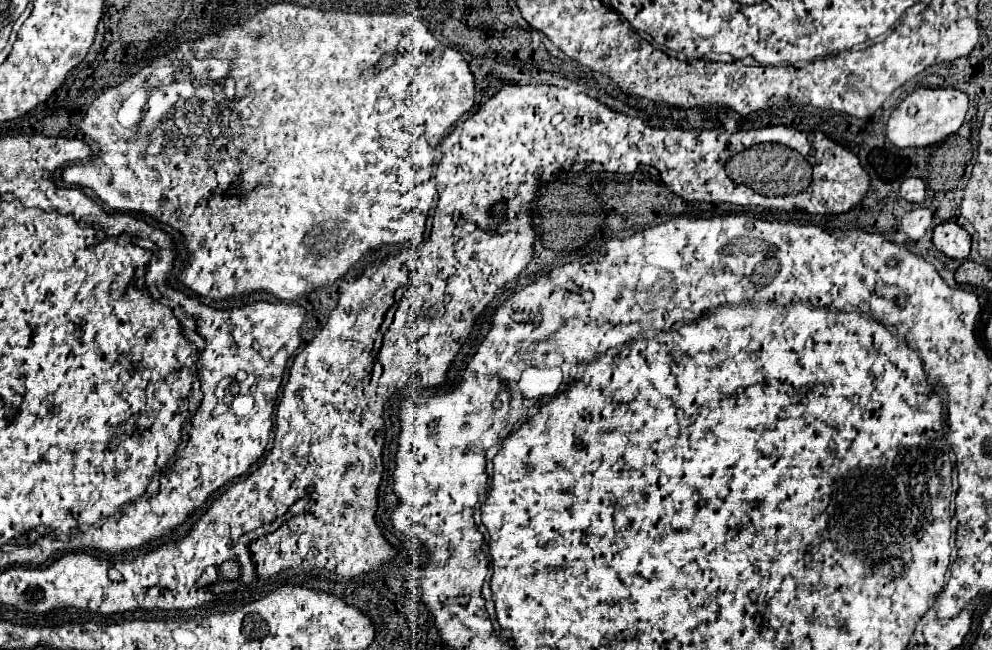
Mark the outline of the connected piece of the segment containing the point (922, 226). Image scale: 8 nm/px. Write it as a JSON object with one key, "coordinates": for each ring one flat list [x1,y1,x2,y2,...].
{"coordinates":[[917,207,903,217,901,227,909,239,917,241,925,235,925,231,931,227,931,223,933,223,933,211,925,209,925,207]]}

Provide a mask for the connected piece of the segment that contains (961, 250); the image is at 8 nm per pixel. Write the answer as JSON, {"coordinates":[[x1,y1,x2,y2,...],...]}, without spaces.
{"coordinates":[[941,223,933,231,935,247,951,259,967,259,971,249,969,233,955,223]]}

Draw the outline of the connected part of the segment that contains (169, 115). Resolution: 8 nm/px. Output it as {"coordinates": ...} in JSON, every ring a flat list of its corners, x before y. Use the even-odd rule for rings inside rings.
{"coordinates":[[293,3,269,5,249,21,227,25,215,35,205,35,197,41,187,41,175,51,157,57,155,61,149,61,145,65,139,65,139,71,143,71,143,79,137,79,137,85,127,79,121,85,107,89,91,103,79,127,85,135,99,141,101,155,99,159,83,163,79,161,67,167,63,171,63,183,93,189,97,197,115,211,143,211,159,219,161,223,181,231,191,251,189,267,185,267,185,271,181,273,181,281,195,293,209,299,231,299,251,291,267,291,275,293,275,297,283,301,293,301,299,295,309,293,311,289,331,285,333,281,343,277,355,261,359,261,367,251,377,249,379,245,399,241,411,241,414,247,419,245,423,239,429,210,437,197,433,175,433,165,439,153,437,147,450,127,453,129,453,125,463,115,467,115,475,103,475,83,469,71,469,63,457,49,437,41,419,17,395,13,325,13],[153,137,155,155,149,153]]}

